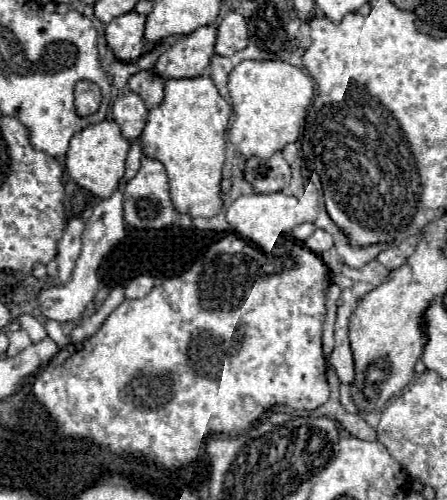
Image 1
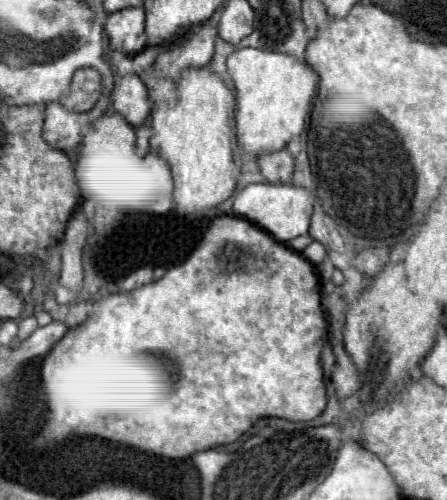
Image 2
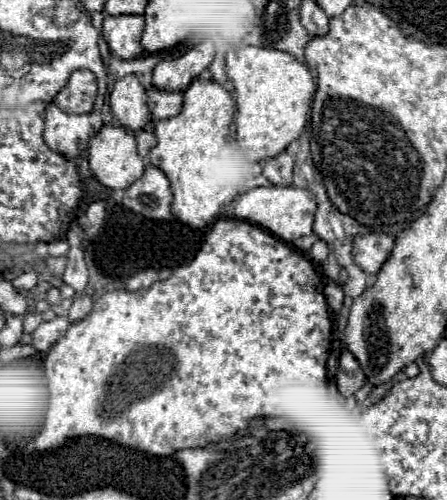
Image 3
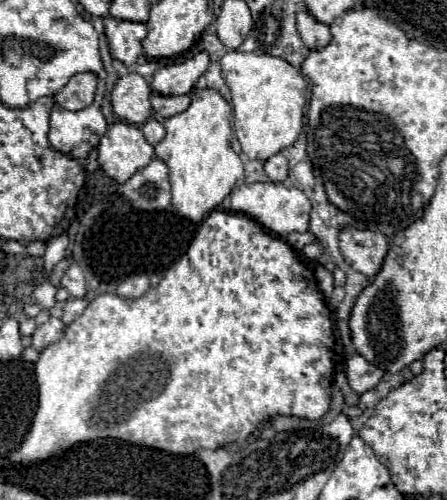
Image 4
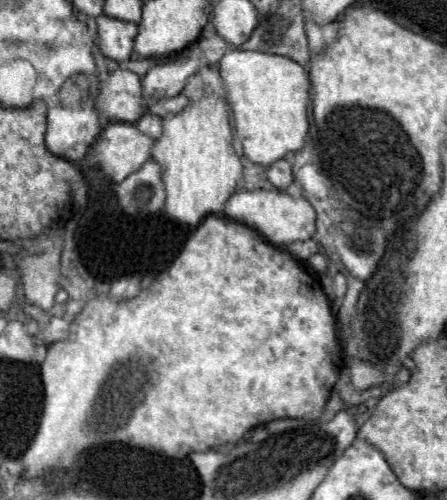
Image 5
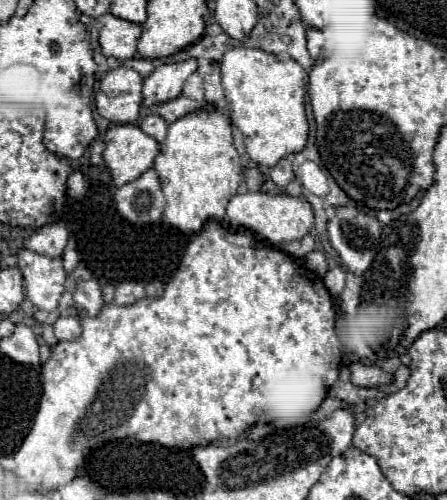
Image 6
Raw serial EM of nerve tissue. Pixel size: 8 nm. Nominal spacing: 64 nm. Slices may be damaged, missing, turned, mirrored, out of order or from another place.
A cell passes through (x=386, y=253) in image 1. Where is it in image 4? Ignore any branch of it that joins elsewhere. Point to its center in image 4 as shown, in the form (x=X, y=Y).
(x=363, y=249)

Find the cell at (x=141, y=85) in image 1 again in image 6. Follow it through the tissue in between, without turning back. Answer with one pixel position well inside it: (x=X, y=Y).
(x=171, y=111)

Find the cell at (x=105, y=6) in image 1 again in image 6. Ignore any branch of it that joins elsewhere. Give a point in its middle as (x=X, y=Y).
(x=128, y=3)

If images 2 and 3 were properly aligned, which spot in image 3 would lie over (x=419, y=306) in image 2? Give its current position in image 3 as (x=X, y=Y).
(x=422, y=307)

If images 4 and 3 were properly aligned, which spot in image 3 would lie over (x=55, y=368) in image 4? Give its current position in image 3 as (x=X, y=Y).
(x=62, y=364)

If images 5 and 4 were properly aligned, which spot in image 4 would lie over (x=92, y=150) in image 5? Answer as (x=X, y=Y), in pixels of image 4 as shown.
(x=97, y=150)

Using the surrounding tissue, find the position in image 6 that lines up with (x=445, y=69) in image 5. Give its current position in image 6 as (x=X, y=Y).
(x=446, y=73)

